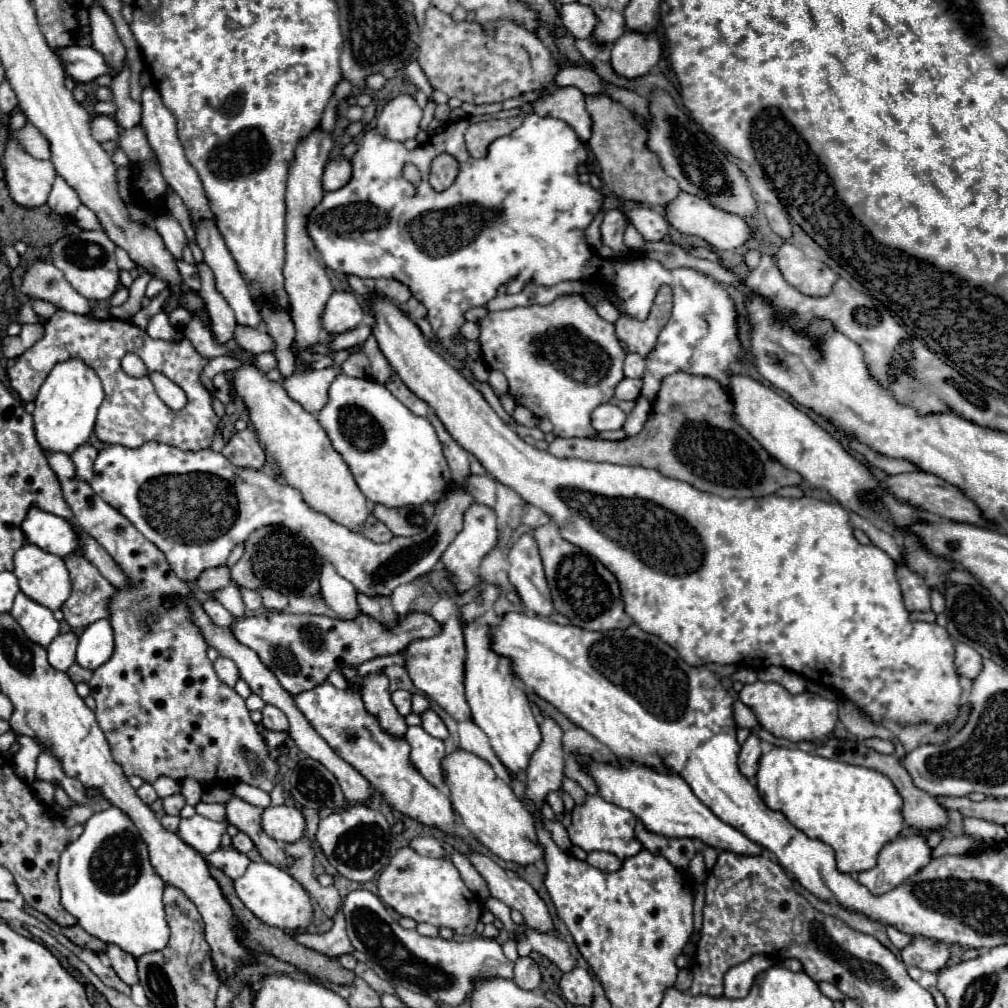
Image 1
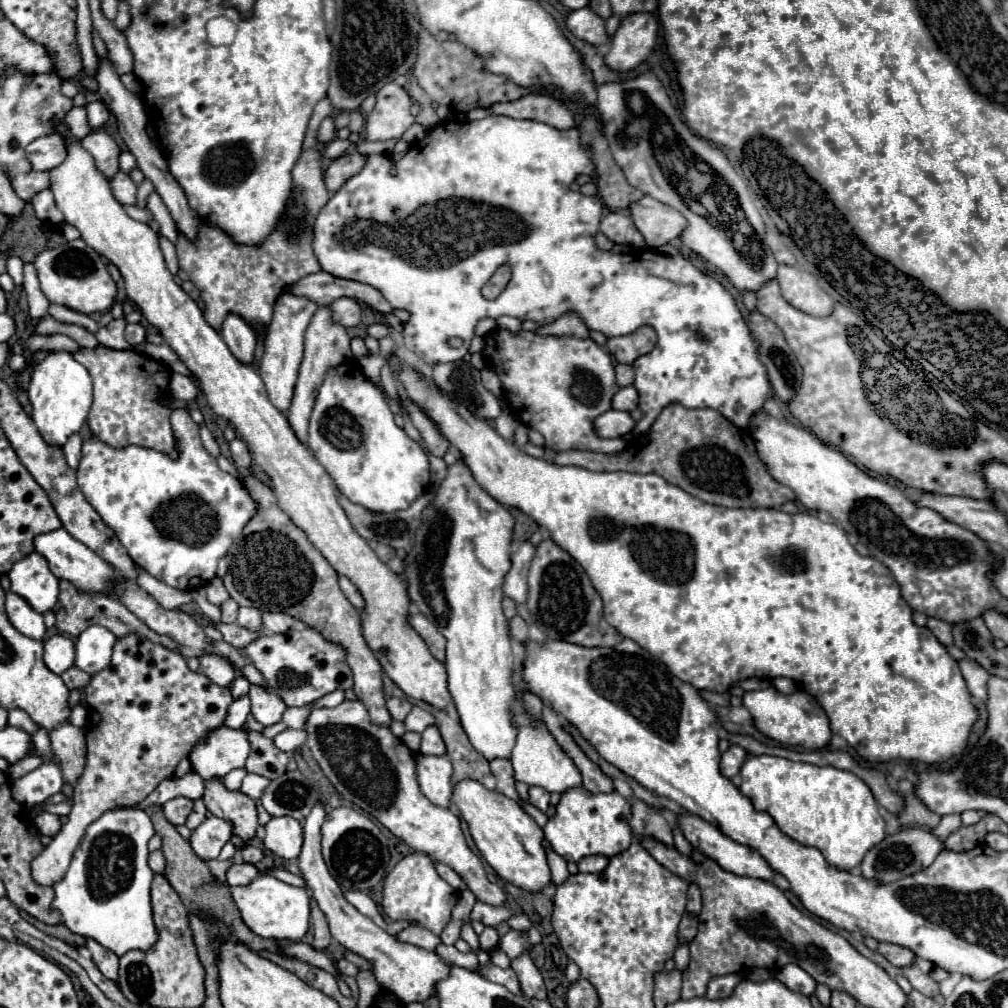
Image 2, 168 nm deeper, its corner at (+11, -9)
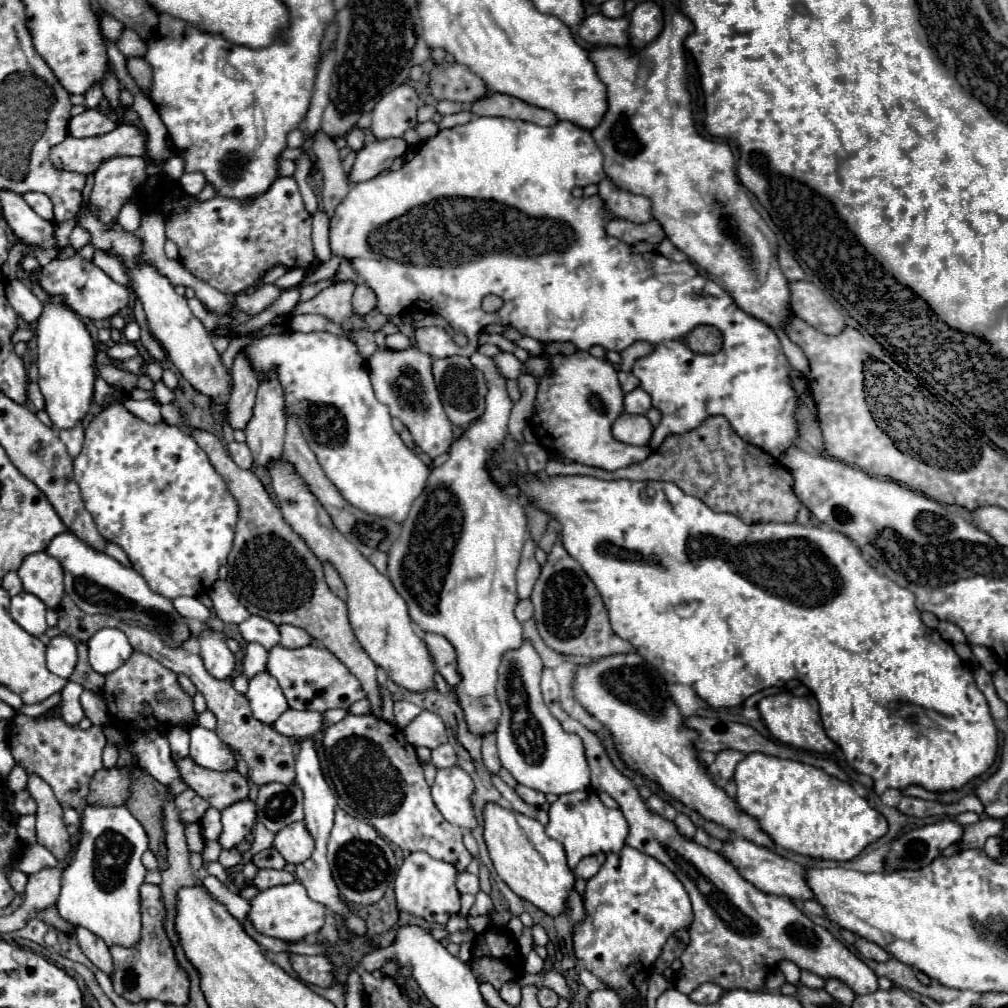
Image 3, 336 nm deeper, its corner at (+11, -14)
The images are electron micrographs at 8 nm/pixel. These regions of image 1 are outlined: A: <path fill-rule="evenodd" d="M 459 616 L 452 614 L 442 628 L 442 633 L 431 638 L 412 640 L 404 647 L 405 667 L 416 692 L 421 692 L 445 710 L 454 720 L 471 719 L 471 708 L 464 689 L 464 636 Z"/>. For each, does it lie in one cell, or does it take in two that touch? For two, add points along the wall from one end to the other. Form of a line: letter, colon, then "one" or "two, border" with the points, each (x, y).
A: one

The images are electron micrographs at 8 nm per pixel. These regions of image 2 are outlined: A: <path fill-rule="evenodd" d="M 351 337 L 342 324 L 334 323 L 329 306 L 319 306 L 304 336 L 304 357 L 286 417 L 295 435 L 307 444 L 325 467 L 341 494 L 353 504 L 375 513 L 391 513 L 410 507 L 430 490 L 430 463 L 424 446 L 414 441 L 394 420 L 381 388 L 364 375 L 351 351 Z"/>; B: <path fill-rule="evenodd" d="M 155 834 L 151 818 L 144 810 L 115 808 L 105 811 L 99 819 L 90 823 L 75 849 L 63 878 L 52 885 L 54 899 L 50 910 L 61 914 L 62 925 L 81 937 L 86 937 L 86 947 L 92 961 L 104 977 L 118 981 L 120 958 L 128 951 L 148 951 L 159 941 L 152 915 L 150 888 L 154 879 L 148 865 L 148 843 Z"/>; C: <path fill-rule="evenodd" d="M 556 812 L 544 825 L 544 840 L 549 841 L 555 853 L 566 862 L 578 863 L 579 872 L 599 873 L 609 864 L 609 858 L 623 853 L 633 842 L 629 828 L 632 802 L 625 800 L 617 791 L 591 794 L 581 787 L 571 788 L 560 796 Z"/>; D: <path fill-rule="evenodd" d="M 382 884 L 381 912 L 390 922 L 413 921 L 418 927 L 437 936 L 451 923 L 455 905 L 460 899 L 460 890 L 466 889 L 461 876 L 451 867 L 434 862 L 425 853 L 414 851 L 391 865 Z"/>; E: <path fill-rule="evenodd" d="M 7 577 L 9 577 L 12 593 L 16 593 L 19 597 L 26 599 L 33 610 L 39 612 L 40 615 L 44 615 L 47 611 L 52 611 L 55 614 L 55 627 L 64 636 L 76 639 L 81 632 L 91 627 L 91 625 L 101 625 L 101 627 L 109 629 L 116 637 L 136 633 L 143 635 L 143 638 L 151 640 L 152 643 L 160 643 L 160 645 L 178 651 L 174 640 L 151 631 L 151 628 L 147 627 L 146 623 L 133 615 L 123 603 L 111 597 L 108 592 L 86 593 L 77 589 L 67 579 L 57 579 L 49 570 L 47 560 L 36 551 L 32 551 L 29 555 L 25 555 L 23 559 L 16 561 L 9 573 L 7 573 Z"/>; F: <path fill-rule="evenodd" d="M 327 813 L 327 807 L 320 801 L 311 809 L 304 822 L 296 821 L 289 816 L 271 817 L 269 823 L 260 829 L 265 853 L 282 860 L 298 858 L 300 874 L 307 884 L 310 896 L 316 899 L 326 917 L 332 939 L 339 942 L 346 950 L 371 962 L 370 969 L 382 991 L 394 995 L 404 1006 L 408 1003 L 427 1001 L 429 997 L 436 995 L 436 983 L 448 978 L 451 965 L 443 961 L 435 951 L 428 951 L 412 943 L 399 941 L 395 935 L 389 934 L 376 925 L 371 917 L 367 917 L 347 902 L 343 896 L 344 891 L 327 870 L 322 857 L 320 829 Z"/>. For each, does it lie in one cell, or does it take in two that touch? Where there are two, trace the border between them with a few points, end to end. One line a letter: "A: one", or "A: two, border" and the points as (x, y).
A: two, border (355, 359), (346, 359), (330, 367), (323, 376), (310, 412), (306, 443)
B: two, border (86, 940), (93, 938), (106, 948), (112, 950), (119, 958)
C: two, border (608, 858), (603, 854), (591, 854), (583, 856), (577, 862)
D: two, border (434, 862), (434, 870), (459, 890)
E: two, border (60, 580), (57, 600), (52, 610)
F: two, border (302, 822), (303, 840), (298, 857)

